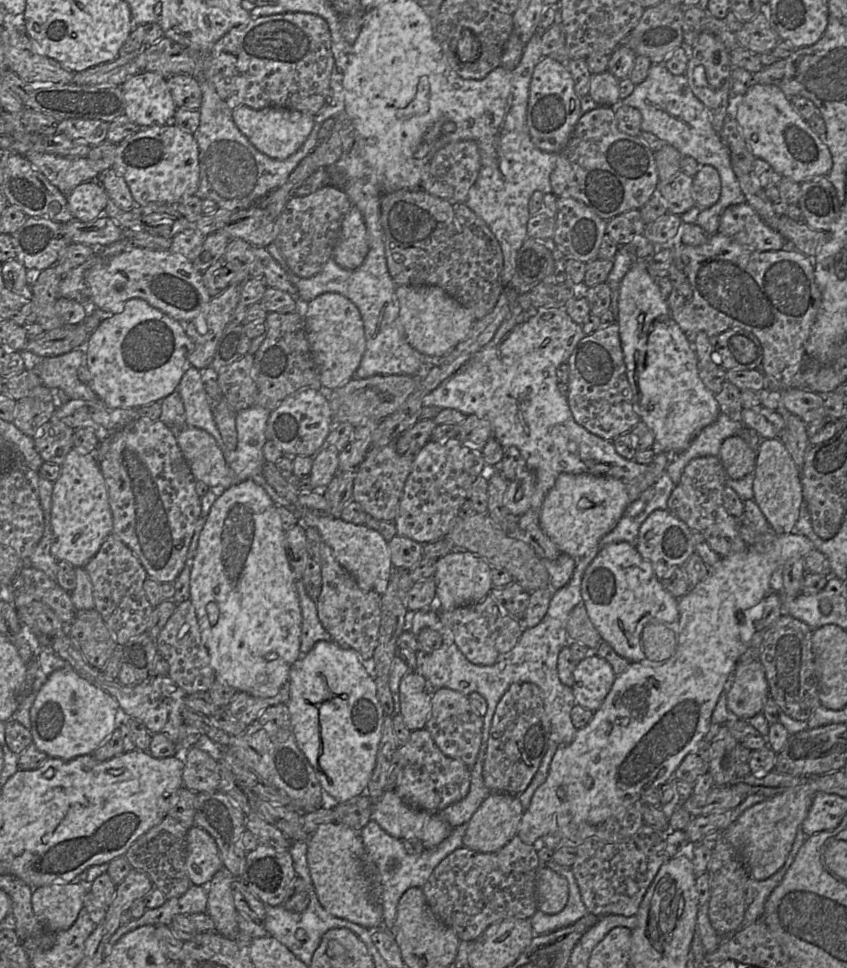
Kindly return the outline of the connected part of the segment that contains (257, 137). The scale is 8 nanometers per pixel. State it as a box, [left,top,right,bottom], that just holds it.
[232,106,314,160]

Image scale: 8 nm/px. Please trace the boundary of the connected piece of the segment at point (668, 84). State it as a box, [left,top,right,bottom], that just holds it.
[619,64,745,235]

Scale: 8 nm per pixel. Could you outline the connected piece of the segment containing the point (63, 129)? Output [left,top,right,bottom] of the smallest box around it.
[57,118,109,147]

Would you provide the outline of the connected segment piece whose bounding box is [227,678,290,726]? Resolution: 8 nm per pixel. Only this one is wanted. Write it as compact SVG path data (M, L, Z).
M289 678L274 697L259 698L246 692L237 692L227 706L230 714L246 726L256 725L260 714L270 706L287 704L289 701Z

